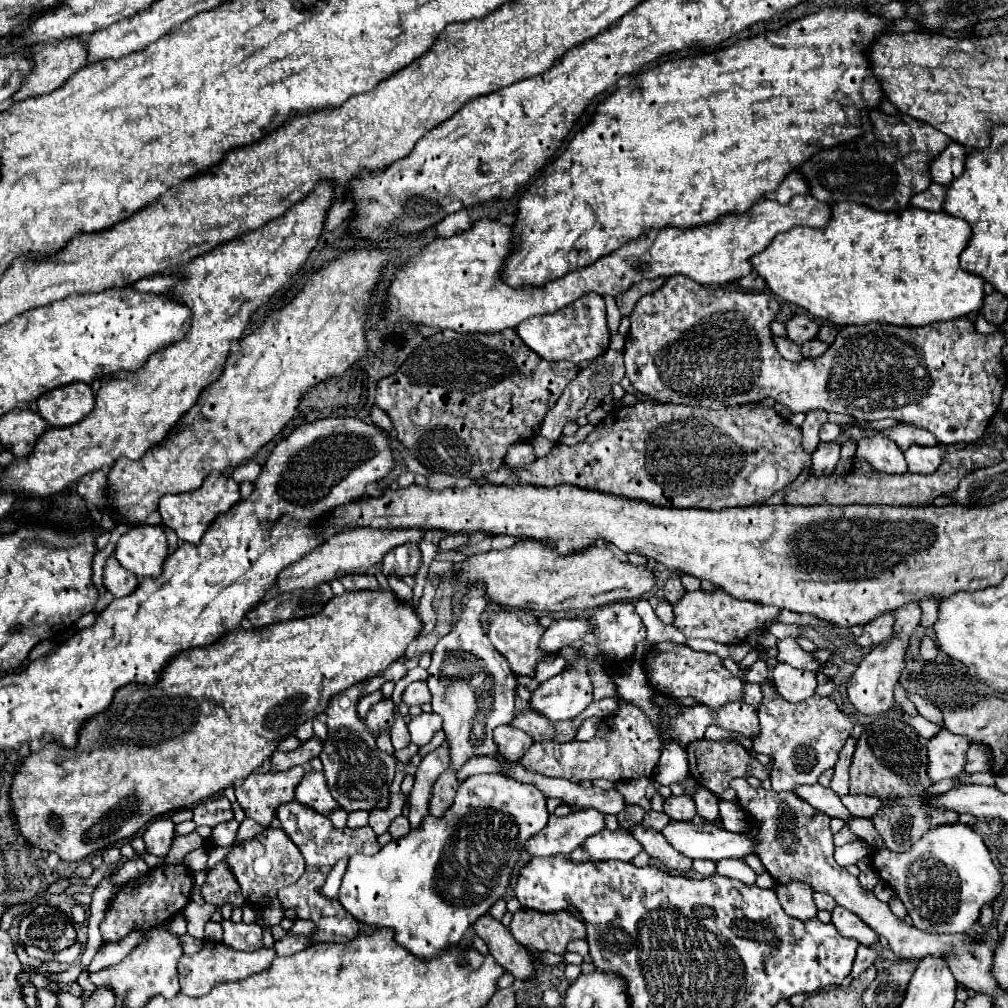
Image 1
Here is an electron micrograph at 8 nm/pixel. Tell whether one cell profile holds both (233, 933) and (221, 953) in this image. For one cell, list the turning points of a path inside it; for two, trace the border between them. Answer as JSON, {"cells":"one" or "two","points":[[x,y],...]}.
{"cells":"two","points":[[222,941],[224,942],[224,944],[228,944],[228,946],[236,948],[236,950],[252,951],[258,950],[258,948],[263,947]]}

